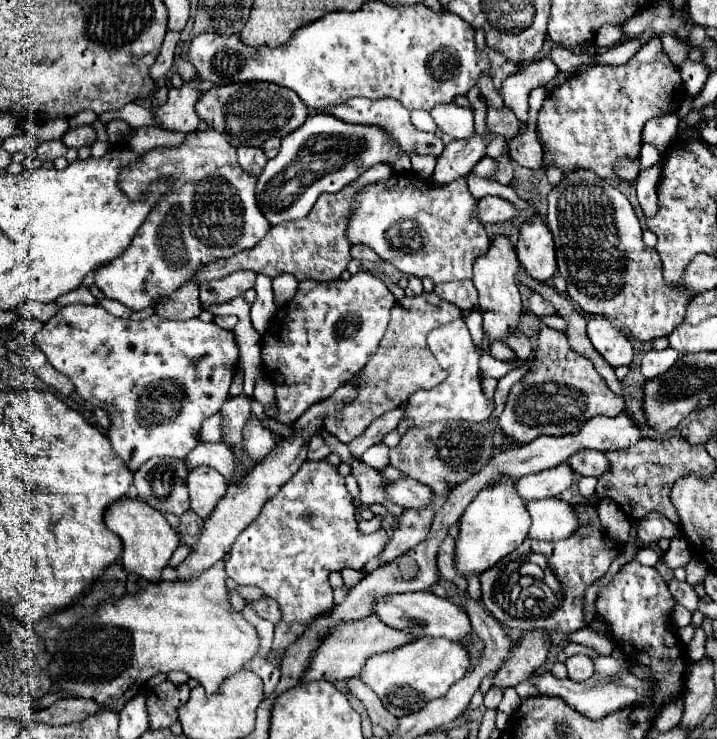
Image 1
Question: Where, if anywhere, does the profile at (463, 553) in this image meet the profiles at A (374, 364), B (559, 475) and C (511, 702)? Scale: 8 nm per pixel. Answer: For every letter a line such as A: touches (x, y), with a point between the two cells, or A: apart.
A: apart
B: touches (519, 493)
C: apart

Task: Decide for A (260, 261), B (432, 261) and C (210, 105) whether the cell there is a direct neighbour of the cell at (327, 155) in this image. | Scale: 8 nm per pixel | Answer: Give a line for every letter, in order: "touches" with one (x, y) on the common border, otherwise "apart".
A: touches (336, 192)
B: touches (402, 171)
C: touches (298, 127)

